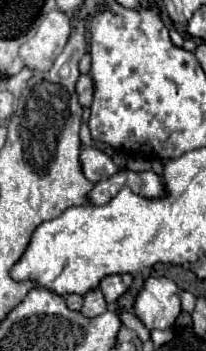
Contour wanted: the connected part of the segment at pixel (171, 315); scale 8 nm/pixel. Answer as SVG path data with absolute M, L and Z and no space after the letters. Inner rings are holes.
M149 277L135 299L133 313L149 331L173 327L181 313L179 287L167 277Z

